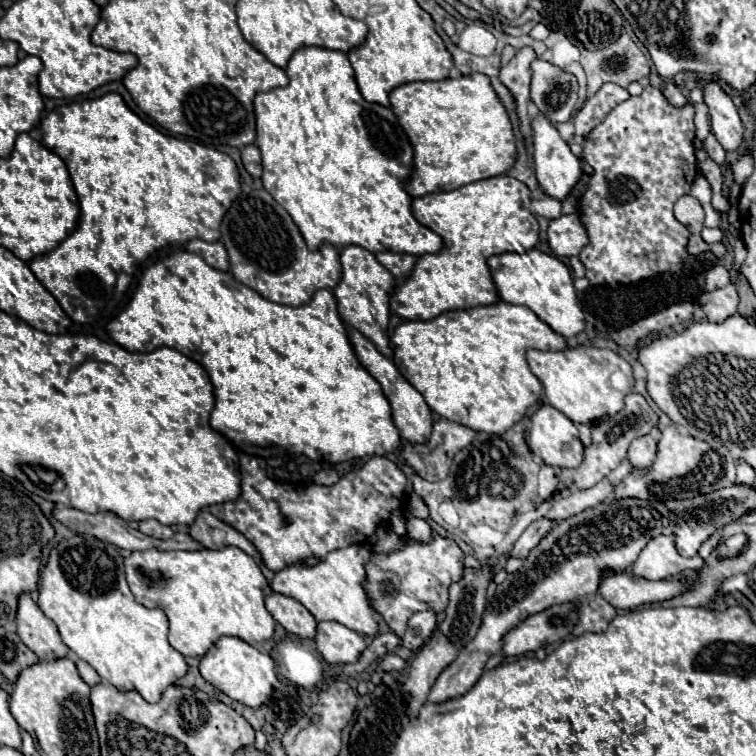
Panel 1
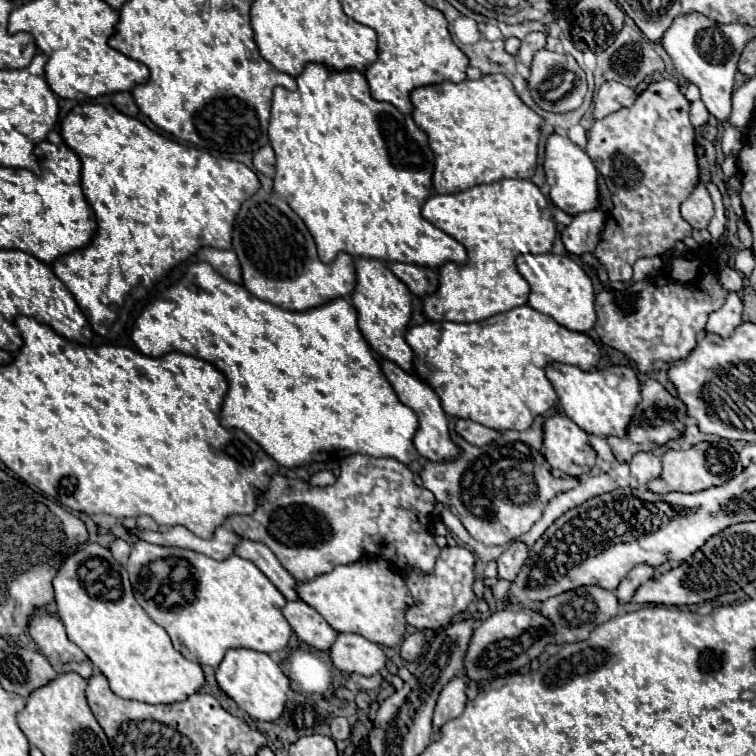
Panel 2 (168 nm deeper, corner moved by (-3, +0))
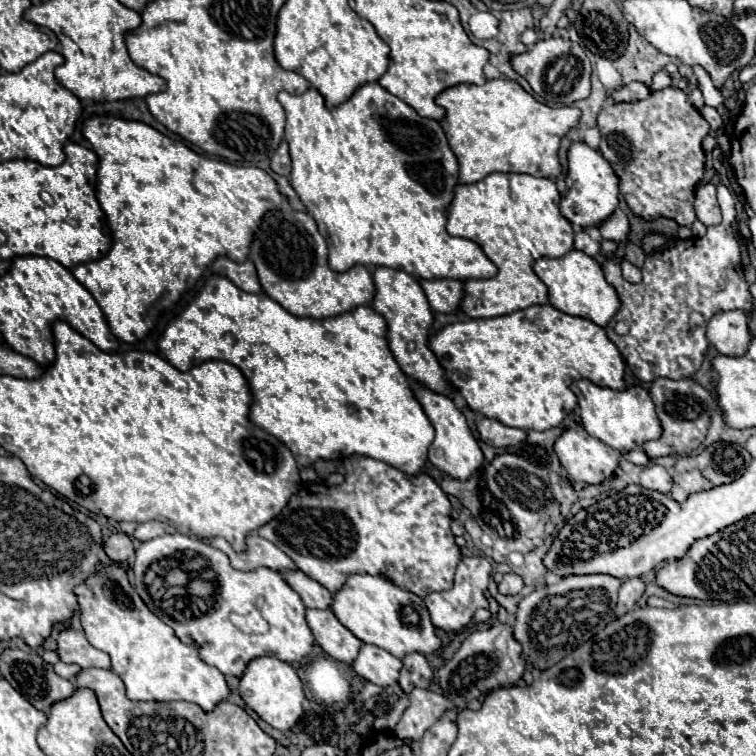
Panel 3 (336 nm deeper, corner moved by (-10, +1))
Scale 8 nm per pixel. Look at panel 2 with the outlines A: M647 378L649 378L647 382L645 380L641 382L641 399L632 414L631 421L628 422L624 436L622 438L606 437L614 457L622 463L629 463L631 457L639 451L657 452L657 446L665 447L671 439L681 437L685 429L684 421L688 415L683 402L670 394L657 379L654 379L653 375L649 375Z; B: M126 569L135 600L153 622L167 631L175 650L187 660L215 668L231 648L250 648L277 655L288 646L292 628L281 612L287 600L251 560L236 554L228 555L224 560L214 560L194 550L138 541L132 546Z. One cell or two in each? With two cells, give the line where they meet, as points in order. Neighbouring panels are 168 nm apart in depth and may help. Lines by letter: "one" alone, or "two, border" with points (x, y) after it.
A: one
B: one

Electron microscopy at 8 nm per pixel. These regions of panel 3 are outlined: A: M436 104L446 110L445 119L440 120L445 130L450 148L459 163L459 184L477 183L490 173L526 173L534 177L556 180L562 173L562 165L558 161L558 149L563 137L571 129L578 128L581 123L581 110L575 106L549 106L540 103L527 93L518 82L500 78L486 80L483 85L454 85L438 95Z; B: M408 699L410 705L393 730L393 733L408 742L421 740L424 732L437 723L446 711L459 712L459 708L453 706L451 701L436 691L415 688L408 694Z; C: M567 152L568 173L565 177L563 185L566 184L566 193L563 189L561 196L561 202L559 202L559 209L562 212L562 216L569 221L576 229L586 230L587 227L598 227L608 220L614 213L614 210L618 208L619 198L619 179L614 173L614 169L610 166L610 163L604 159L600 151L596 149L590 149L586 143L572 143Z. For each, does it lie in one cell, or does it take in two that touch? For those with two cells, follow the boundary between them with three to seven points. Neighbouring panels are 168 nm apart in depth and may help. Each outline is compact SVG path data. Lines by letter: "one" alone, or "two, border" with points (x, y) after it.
A: one
B: one
C: one

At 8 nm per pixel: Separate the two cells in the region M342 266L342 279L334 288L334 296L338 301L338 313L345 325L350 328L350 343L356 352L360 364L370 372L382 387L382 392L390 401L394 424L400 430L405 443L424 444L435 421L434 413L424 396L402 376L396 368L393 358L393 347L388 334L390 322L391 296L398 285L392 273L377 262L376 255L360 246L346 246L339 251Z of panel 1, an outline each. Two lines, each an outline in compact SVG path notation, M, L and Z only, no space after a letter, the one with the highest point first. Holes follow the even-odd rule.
M346 246L339 251L342 266L342 279L334 288L334 296L338 301L338 313L350 329L359 330L376 346L386 358L393 358L393 347L388 334L390 322L391 296L398 285L392 273L377 262L376 255L360 246Z
M350 329L349 337L360 364L376 378L376 381L378 381L382 387L382 392L384 392L384 395L386 395L386 398L390 401L392 418L394 419L394 424L398 430L400 430L403 441L411 444L424 444L428 442L429 435L431 435L433 429L435 416L431 408L428 407L424 396L402 376L402 373L396 368L392 359L383 356L383 354L377 350L374 343L368 340L359 330Z

